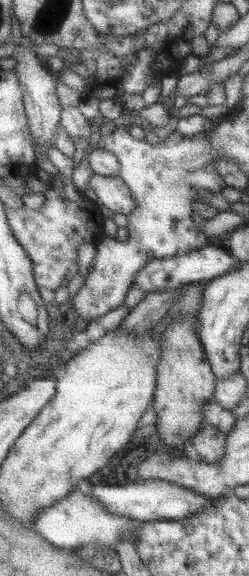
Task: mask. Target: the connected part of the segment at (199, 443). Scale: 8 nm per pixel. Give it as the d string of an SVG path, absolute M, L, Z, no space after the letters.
M205 422L198 427L198 431L190 441L198 458L207 464L213 464L222 458L224 442L226 442L226 435Z

